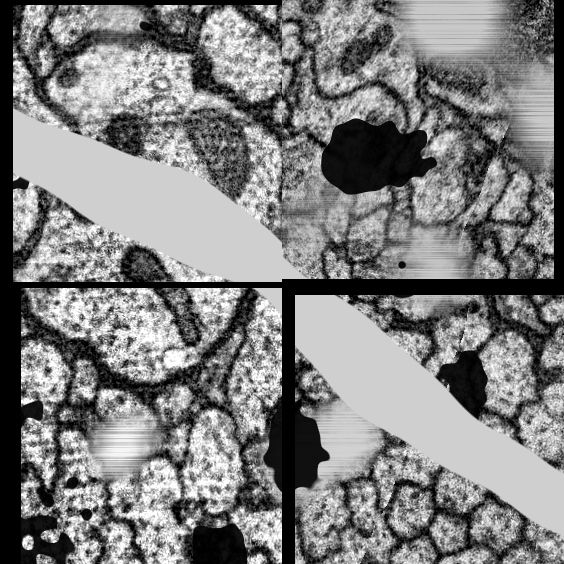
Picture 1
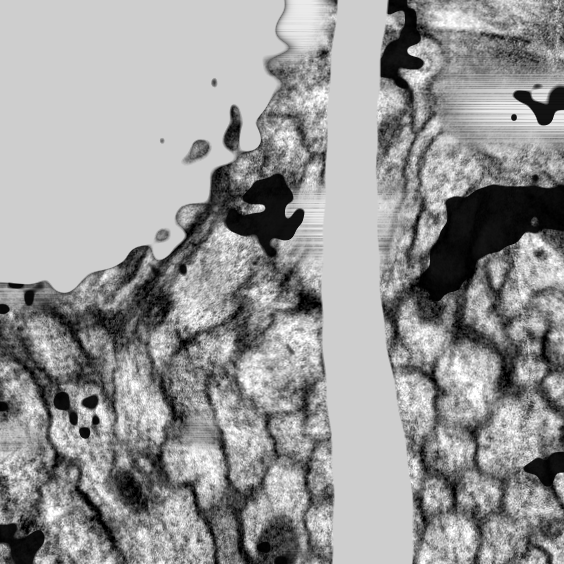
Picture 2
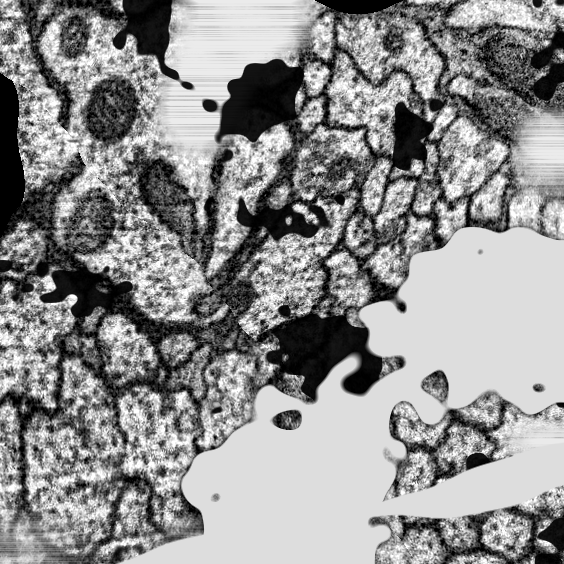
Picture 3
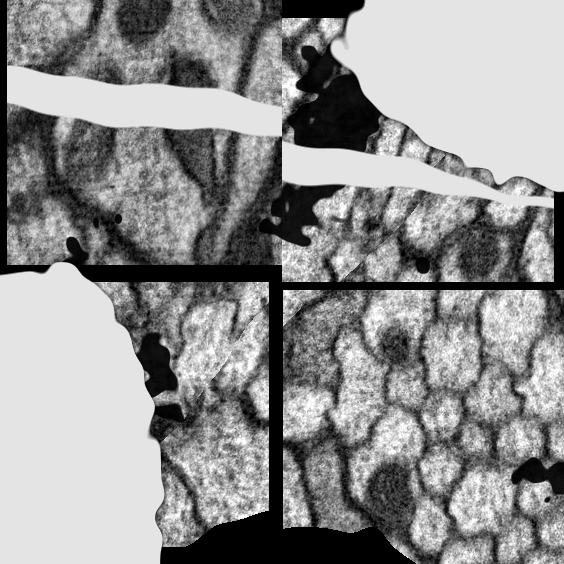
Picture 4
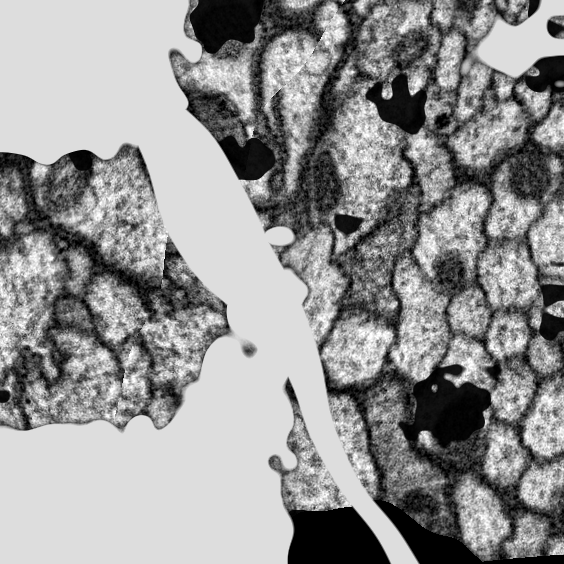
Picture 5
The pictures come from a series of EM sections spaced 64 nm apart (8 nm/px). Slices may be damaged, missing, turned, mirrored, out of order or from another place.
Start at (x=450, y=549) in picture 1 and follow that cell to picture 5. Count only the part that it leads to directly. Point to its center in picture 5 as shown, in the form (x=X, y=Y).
(x=545, y=352)

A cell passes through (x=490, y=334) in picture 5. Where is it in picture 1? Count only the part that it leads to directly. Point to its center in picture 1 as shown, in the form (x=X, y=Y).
(x=410, y=516)

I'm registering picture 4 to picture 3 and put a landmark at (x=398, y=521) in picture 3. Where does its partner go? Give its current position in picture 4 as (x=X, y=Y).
(x=418, y=446)

